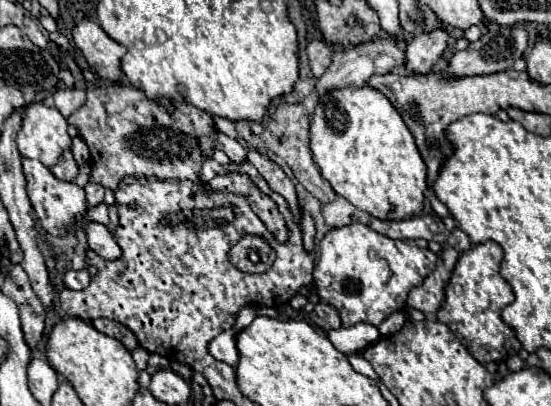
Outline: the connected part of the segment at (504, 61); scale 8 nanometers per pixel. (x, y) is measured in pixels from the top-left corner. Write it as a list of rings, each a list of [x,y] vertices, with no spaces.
[[[495,25],[489,27],[489,31],[475,43],[469,43],[467,49],[455,51],[447,63],[447,77],[473,77],[473,75],[491,75],[499,71],[507,71],[513,67],[513,63],[523,57],[523,51],[527,49],[527,31],[519,25],[503,27]]]

